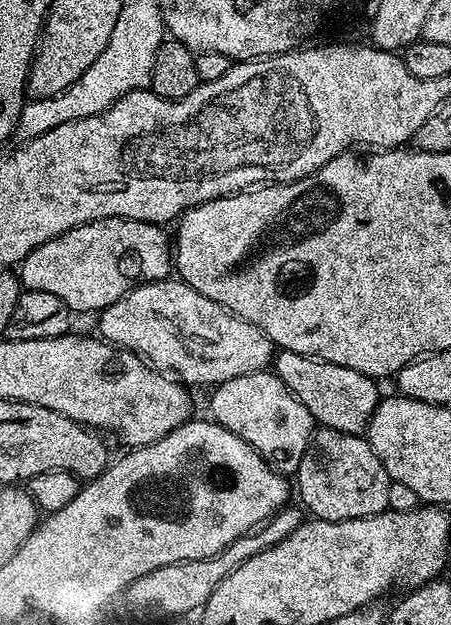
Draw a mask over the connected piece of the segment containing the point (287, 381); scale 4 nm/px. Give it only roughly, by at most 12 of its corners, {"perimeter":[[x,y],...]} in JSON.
{"perimeter":[[284,351],[272,371],[321,427],[365,433],[375,377]]}

